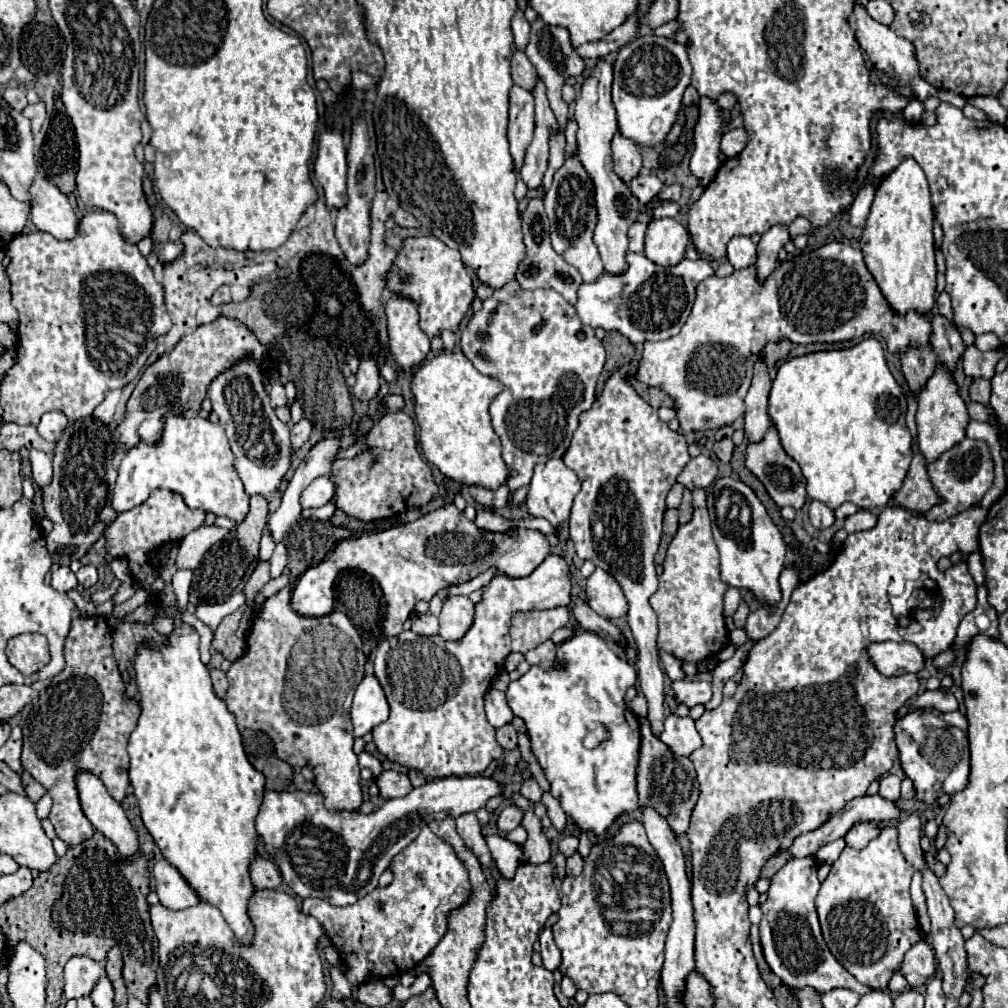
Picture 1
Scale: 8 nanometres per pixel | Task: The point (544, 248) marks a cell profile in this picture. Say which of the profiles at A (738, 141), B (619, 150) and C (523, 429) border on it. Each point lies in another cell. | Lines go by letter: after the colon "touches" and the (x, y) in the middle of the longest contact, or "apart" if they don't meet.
A: apart
B: apart
C: touches (543, 288)

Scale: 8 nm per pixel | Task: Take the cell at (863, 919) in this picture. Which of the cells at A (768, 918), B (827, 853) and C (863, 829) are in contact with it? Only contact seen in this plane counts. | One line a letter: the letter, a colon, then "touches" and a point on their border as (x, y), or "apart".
A: touches (829, 948)
B: touches (839, 855)
C: touches (868, 841)

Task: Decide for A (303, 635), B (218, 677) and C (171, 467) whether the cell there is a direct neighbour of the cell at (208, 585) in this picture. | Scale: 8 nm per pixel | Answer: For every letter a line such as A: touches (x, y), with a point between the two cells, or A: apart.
A: apart
B: apart
C: touches (247, 510)

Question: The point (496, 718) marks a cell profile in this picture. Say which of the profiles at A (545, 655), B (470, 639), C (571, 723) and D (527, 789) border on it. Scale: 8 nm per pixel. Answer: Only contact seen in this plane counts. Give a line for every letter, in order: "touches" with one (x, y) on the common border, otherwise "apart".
A: apart
B: touches (485, 712)
C: touches (509, 704)
D: apart

